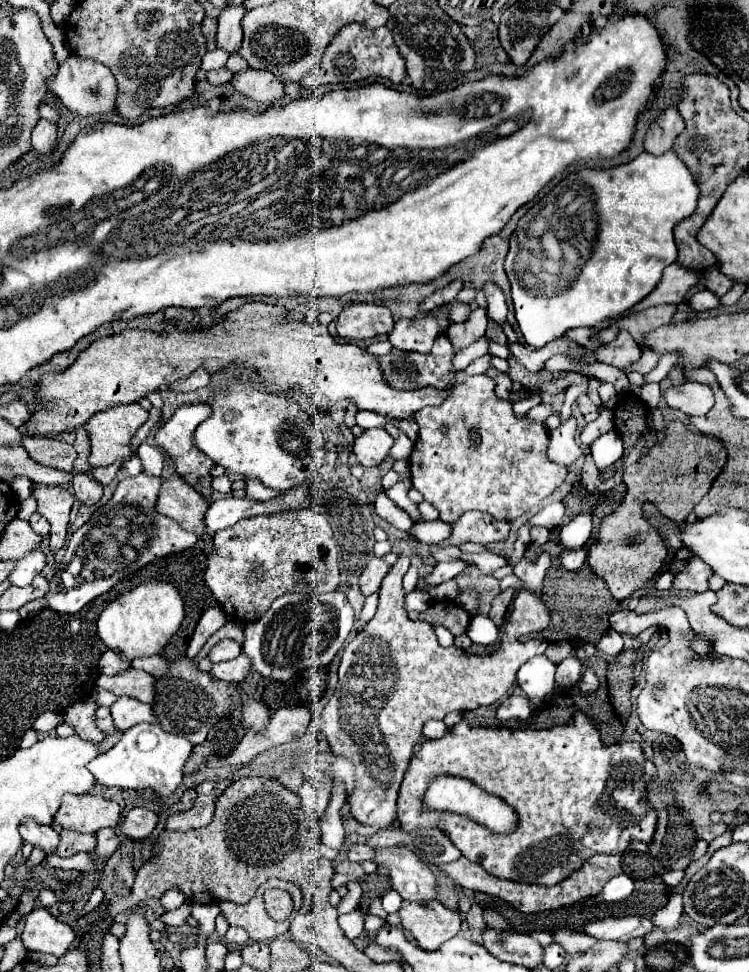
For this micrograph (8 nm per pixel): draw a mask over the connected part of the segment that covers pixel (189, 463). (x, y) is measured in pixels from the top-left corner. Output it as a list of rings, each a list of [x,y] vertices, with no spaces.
[[[204,403],[180,407],[154,435],[156,445],[174,461],[178,475],[196,473],[198,477],[208,475],[214,465],[212,459],[196,451],[190,443],[194,429],[210,415],[210,407]]]

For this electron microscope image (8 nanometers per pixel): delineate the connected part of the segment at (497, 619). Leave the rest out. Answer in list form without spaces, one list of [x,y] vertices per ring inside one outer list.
[[[510,589],[510,591],[502,591],[494,601],[492,601],[492,611],[490,611],[490,619],[502,627],[504,625],[504,619],[506,619],[506,599],[512,597],[512,593],[516,593],[518,589]]]

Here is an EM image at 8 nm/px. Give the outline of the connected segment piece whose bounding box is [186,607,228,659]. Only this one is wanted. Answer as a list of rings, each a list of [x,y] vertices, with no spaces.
[[[212,607],[212,609],[206,609],[204,615],[200,617],[196,629],[194,629],[194,635],[192,635],[192,641],[188,645],[188,651],[186,651],[186,657],[194,659],[198,655],[198,651],[202,649],[202,645],[206,643],[206,639],[218,631],[224,623],[228,621],[226,613],[220,609],[220,607]]]

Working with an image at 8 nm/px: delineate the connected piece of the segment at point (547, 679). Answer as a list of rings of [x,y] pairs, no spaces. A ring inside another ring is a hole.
[[[536,655],[518,669],[516,683],[528,697],[544,697],[554,689],[554,669],[556,665],[546,655]]]

